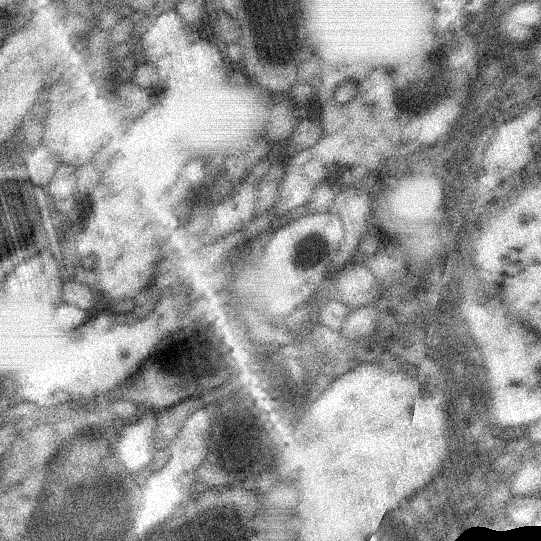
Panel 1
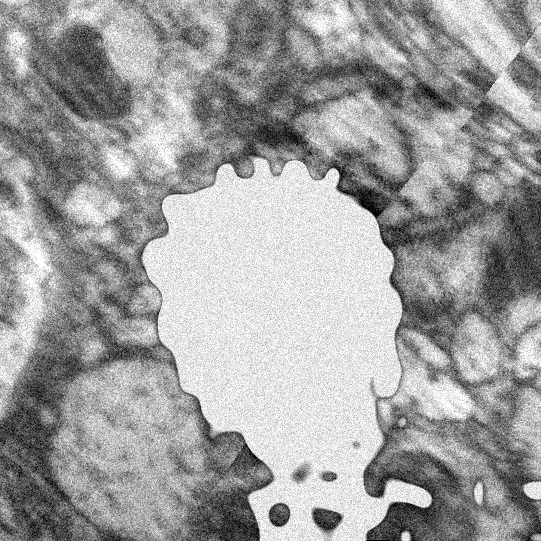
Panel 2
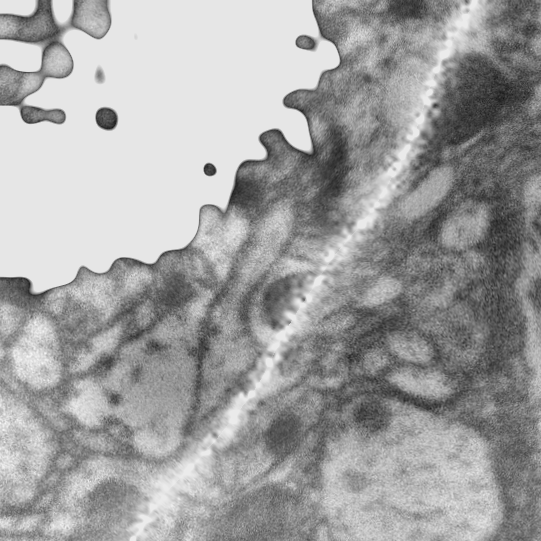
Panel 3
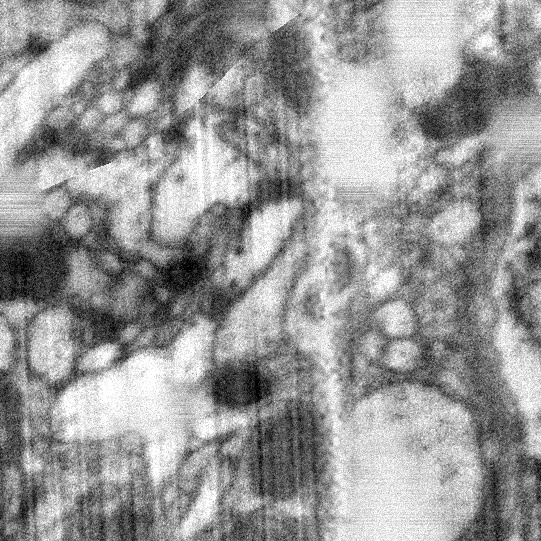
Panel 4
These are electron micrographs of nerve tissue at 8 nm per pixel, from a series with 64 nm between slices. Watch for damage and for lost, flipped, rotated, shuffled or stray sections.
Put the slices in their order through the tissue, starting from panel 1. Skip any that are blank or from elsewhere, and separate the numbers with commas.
1, 4, 2, 3

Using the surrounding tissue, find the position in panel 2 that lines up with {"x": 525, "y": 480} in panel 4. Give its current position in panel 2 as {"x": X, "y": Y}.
{"x": 21, "y": 448}

